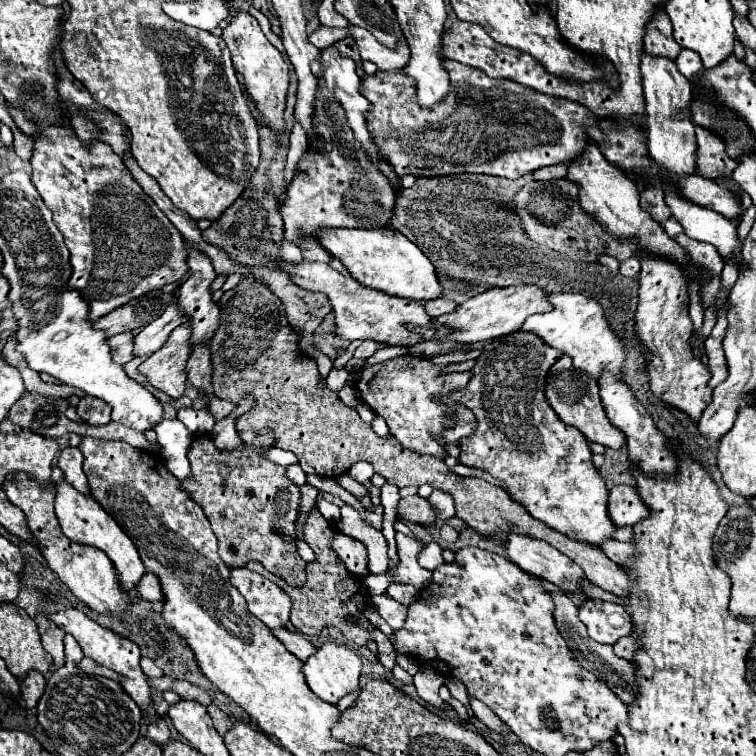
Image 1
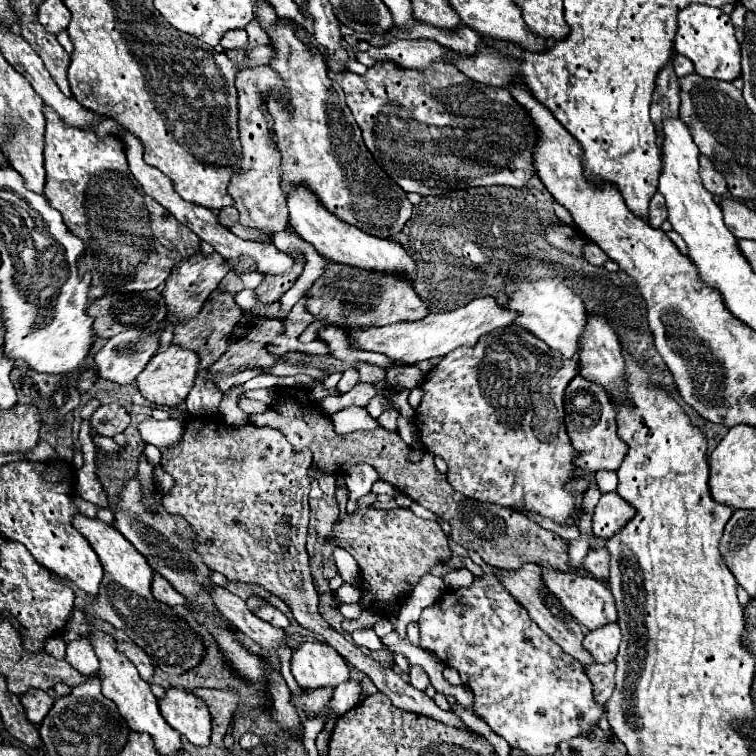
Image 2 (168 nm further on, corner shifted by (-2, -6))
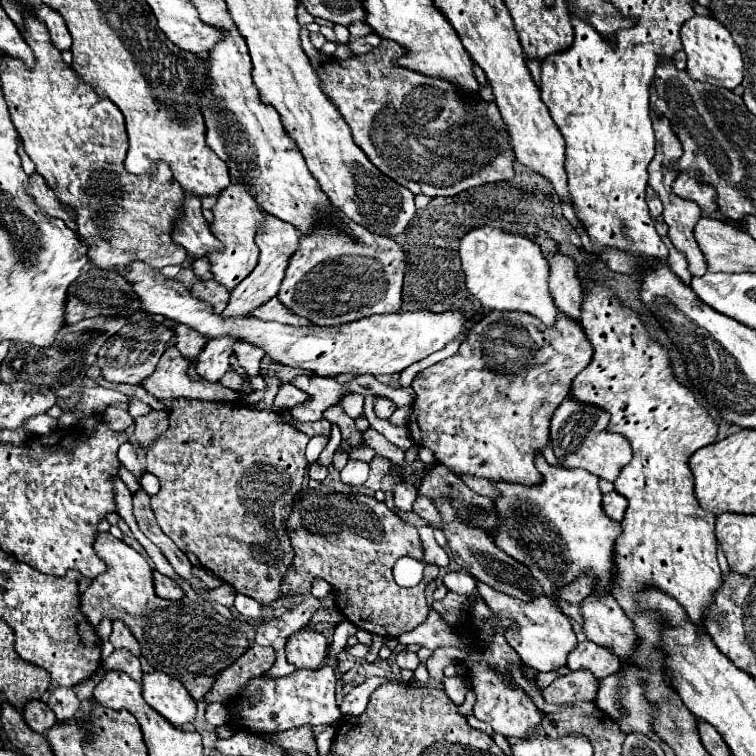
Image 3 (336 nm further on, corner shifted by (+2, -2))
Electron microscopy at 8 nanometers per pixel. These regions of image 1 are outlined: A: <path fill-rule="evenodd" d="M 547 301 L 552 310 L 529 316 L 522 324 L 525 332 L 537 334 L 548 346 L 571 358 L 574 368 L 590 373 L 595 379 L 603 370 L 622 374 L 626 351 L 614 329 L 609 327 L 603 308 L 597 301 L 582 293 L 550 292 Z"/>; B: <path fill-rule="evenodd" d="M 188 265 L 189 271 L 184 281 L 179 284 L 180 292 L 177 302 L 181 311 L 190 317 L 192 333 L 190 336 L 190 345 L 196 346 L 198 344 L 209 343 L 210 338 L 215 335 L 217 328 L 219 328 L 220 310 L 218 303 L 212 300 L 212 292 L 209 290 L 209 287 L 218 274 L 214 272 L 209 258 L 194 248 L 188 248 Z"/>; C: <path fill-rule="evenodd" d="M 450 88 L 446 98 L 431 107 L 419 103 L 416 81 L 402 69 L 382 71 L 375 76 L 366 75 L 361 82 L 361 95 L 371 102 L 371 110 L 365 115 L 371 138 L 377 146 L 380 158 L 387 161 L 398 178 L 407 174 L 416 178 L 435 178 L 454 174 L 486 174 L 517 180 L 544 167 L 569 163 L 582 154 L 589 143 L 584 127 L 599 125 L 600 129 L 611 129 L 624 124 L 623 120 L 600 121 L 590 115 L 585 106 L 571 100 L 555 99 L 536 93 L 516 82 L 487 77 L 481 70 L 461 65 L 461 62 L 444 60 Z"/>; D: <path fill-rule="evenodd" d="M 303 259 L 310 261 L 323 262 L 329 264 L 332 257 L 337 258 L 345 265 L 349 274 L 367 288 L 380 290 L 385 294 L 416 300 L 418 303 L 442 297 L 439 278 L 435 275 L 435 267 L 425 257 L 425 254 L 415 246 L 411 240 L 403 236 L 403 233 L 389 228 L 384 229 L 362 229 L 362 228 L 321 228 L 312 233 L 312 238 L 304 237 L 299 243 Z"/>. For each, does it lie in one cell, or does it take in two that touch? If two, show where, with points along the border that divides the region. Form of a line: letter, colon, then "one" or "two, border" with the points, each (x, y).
A: one
B: one
C: one
D: two, border (312, 238), (322, 247), (331, 257)

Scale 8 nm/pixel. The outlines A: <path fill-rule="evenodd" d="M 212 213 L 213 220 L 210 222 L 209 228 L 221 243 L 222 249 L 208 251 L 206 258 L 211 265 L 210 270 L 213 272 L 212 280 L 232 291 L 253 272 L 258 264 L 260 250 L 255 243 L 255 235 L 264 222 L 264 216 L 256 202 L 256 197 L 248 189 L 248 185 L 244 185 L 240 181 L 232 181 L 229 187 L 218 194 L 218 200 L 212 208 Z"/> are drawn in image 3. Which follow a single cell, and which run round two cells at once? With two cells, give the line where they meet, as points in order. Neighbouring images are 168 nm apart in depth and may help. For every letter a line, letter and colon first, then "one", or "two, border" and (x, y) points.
A: one

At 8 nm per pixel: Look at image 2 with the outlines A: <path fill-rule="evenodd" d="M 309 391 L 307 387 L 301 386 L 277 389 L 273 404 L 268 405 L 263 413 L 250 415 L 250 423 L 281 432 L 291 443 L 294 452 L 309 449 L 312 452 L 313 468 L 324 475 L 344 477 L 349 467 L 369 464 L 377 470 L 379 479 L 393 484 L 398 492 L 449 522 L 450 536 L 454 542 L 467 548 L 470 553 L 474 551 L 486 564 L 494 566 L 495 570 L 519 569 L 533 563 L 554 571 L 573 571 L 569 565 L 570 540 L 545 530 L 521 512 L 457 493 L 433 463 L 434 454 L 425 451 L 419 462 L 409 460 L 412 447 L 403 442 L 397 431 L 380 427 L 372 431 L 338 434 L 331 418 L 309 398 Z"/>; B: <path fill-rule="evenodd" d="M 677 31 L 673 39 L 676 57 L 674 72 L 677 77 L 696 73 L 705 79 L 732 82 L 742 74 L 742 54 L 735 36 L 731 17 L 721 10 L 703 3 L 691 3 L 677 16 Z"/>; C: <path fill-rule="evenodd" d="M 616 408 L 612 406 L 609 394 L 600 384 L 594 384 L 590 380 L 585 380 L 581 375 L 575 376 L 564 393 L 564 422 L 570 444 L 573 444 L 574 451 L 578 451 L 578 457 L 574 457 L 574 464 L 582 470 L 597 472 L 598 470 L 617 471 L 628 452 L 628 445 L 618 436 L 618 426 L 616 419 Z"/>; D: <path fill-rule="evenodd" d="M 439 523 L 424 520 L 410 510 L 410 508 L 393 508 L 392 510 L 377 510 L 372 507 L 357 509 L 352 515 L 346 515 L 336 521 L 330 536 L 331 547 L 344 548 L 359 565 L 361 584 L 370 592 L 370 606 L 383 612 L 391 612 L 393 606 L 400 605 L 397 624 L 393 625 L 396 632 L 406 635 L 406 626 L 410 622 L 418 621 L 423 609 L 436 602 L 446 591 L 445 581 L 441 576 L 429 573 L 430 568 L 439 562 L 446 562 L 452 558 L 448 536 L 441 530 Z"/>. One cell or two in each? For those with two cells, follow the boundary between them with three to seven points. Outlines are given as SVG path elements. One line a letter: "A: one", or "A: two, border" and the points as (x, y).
A: one
B: two, border (676, 54), (685, 55), (692, 62), (695, 72)
C: one
D: two, border (428, 573), (425, 573), (418, 580), (408, 595), (399, 602), (400, 604)

